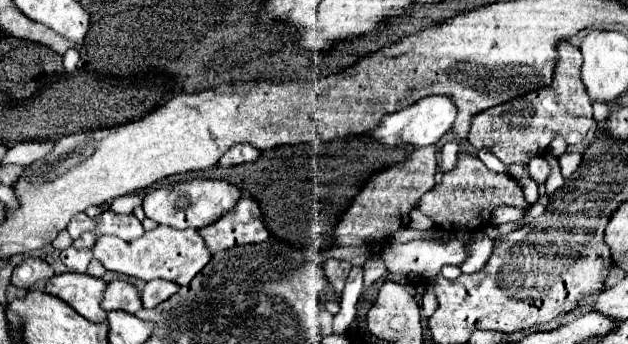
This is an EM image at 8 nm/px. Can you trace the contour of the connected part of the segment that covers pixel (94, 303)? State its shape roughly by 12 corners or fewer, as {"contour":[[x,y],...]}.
{"contour":[[60,273],[46,293],[80,315],[106,321],[100,307],[106,281],[88,273]]}

